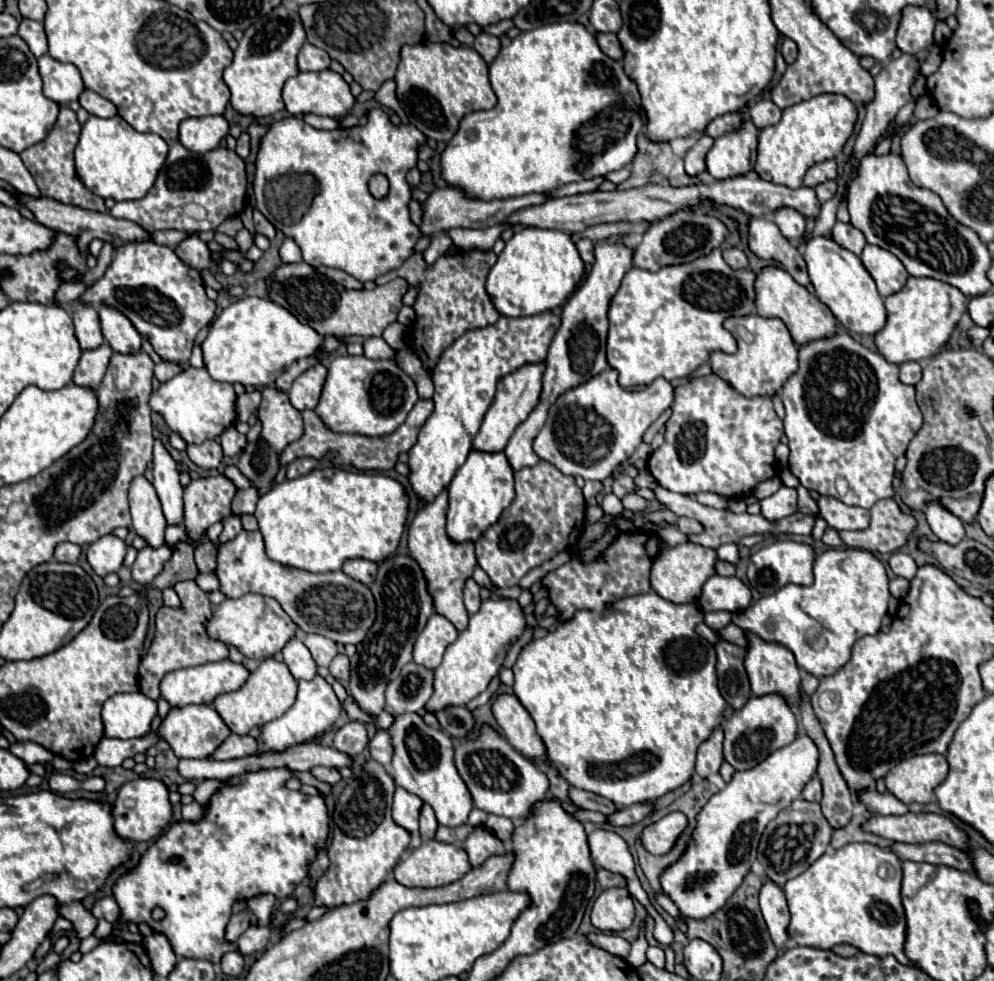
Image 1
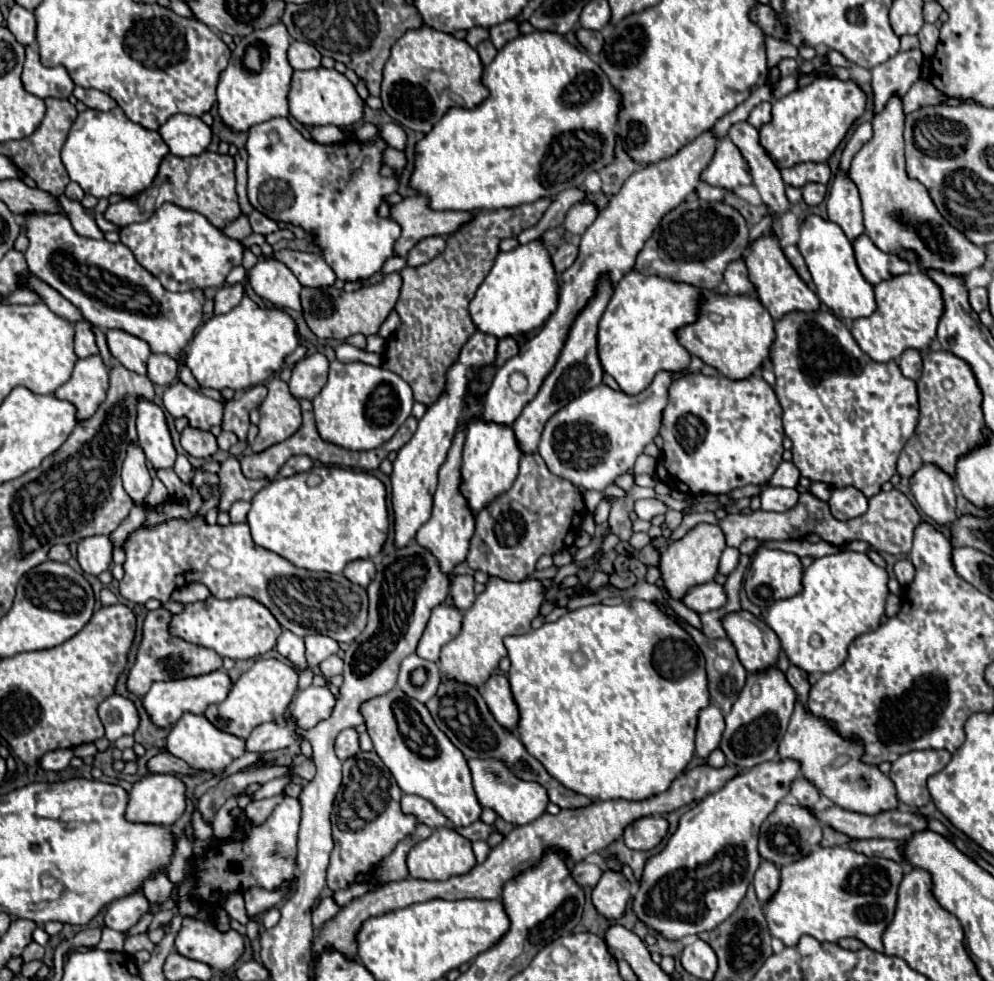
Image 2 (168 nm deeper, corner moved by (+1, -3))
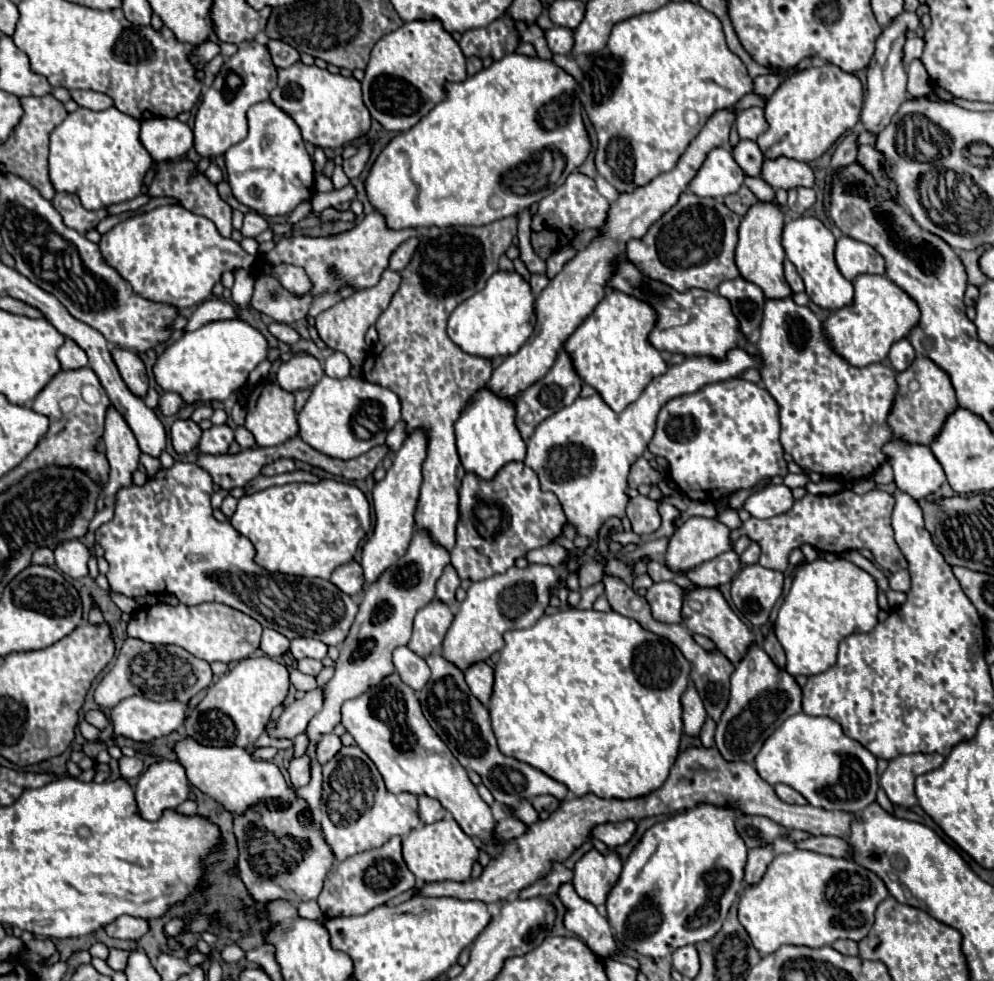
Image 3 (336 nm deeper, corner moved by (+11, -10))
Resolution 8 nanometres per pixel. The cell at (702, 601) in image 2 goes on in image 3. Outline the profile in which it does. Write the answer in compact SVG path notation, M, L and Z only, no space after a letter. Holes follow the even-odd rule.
M658 582L648 588L646 598L652 606L652 616L660 622L682 622L682 604L684 604L684 588L674 582Z

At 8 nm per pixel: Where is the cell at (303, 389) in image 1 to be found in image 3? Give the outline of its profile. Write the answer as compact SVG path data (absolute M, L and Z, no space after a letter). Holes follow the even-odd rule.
M292 356L278 370L278 384L286 392L312 388L324 376L320 362L314 356Z

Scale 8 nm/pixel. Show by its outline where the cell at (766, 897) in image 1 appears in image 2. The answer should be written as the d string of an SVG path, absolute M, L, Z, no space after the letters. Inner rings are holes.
M762 859L758 871L754 873L754 887L762 905L768 897L772 897L772 893L776 893L776 885L780 885L780 869L772 861Z

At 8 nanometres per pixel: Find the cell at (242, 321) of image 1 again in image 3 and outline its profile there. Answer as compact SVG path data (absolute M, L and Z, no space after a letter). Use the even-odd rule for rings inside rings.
M218 320L186 332L178 342L168 346L154 364L154 376L166 392L178 392L184 402L226 400L246 384L248 374L268 358L268 352L268 340L248 322Z

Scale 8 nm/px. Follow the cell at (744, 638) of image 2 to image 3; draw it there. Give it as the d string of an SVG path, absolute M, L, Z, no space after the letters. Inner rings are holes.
M698 588L694 592L686 592L684 606L682 606L682 616L684 616L684 624L688 626L690 632L696 632L696 634L702 634L702 636L710 638L716 644L716 648L732 664L738 664L738 660L742 660L742 656L746 656L746 652L750 650L750 644L756 642L756 636L732 612L732 608L728 606L728 602L724 600L724 596L718 588Z

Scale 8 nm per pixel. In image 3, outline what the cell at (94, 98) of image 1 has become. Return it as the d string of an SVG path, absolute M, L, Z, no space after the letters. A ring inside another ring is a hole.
M72 90L70 96L72 96L72 100L74 100L78 106L84 106L84 108L94 110L94 112L108 110L108 108L114 104L106 94L92 92L92 90Z

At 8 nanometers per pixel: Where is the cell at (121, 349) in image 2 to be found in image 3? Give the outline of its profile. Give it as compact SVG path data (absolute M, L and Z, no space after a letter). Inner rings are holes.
M112 348L112 358L116 362L116 368L122 376L122 380L126 382L126 386L130 388L130 392L134 392L136 396L144 398L146 390L148 390L148 378L146 378L146 368L142 358L126 348Z

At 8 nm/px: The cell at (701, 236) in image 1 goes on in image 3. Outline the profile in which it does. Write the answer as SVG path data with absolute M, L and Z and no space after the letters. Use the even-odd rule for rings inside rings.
M682 194L678 204L652 224L644 238L628 242L626 256L644 276L664 282L678 292L690 288L716 290L722 280L740 276L734 264L738 224L740 216L728 210L722 202L700 198L696 194Z

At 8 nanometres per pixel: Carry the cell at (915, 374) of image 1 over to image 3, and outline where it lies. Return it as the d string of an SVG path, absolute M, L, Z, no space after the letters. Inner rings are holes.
M900 340L892 346L888 360L896 372L904 372L914 362L914 348L908 340Z

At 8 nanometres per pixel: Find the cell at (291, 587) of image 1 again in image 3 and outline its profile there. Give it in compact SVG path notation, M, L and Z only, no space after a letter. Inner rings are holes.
M176 462L170 470L162 468L154 478L148 478L144 486L122 488L116 494L114 518L96 530L96 542L104 548L106 560L110 564L110 570L106 574L110 590L128 598L170 592L186 606L218 602L252 616L264 628L272 628L284 634L288 640L294 640L296 636L306 636L320 640L326 646L338 646L346 638L354 622L358 604L328 580L298 578L290 574L268 572L266 568L258 566L254 560L256 550L252 542L240 532L236 532L232 524L214 520L210 506L212 494L214 490L210 474L198 464L190 462ZM188 554L202 554L202 560L190 564L186 560Z

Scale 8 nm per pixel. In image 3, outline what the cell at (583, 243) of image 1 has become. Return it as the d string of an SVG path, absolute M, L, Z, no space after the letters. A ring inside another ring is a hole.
M532 274L530 276L530 286L532 286L532 292L538 296L546 286L548 286L550 278L546 274Z

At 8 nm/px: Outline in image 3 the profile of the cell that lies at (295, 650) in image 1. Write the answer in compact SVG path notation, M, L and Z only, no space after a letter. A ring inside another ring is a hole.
M266 628L262 634L262 644L260 648L264 650L264 654L268 654L270 658L278 658L284 656L290 650L290 640L286 636L282 636L280 632Z

